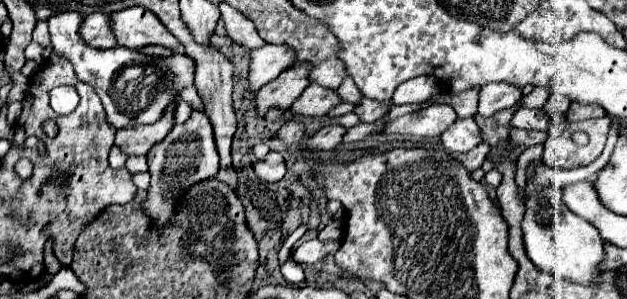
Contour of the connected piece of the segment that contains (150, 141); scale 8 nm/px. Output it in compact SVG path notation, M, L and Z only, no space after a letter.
M180 96L166 106L162 118L148 126L132 126L130 130L118 130L116 132L116 146L120 146L126 154L148 154L148 150L166 138L166 134L174 128L174 110Z

